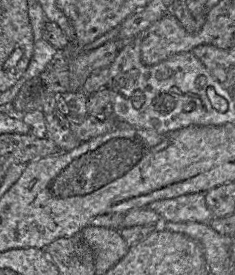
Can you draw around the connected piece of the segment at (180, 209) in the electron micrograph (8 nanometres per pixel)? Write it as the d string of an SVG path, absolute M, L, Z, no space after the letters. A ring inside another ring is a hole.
M192 193L171 199L151 202L147 207L157 212L162 222L198 222L209 224L214 218L213 212L208 208L205 201L205 193Z

